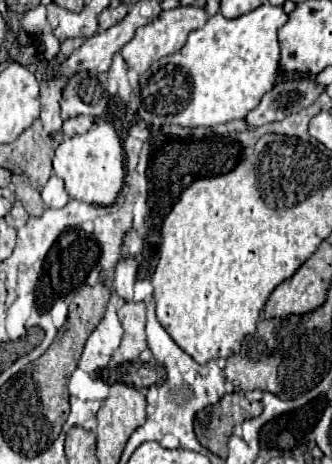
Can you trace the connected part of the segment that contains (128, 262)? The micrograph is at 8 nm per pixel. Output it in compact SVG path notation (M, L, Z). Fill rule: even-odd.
M121 256L117 266L115 266L115 276L113 276L113 288L119 298L125 302L133 300L133 284L139 268L139 258L135 256Z

